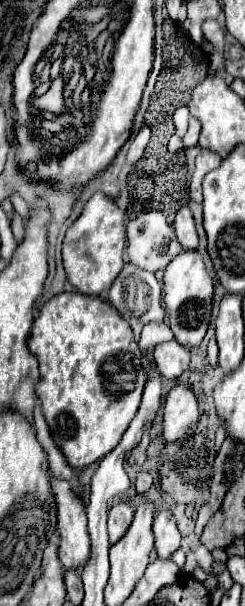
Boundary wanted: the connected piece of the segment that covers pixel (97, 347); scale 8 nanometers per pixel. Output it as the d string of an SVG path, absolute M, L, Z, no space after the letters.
M62 292L42 306L40 316L32 324L28 348L40 362L40 382L36 384L36 394L42 400L44 416L54 442L60 446L66 462L76 470L102 460L102 456L118 444L122 432L126 432L128 424L136 416L146 384L146 372L142 368L140 348L132 344L134 334L130 324L126 324L120 312L100 296Z

